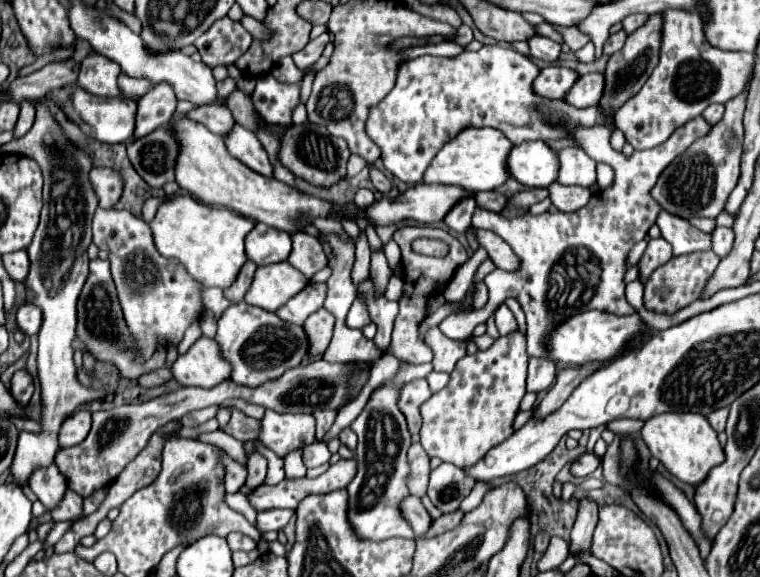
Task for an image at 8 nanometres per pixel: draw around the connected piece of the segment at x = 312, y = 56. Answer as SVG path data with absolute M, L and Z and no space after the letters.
M324 32L322 36L318 36L316 40L310 40L300 52L296 52L296 54L292 54L292 58L294 58L294 64L300 68L300 70L308 70L320 56L322 56L322 52L324 52L324 46L330 42L330 36L328 36L328 32Z

